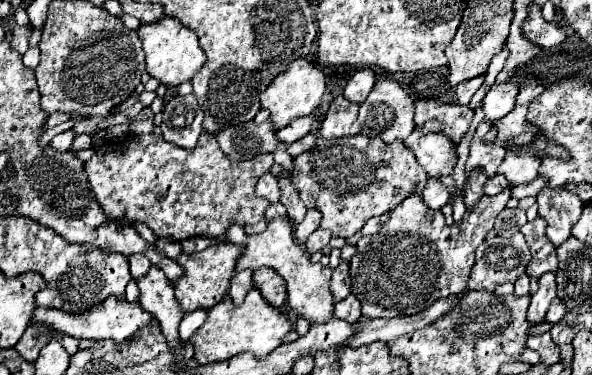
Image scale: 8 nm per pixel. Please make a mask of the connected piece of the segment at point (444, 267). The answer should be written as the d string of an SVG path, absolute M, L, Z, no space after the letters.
M506 187L502 193L493 197L484 195L480 203L472 211L466 211L462 221L454 225L446 225L444 215L426 207L420 195L410 195L408 199L404 199L404 203L400 203L400 207L396 207L390 213L388 223L384 223L378 233L362 237L358 241L356 245L358 253L350 259L352 293L362 303L362 315L370 319L414 315L416 311L422 311L424 307L428 307L428 303L432 303L438 297L448 297L466 291L466 283L474 265L474 251L484 241L486 233L494 227L496 215L506 207L510 199L510 189L512 187Z

